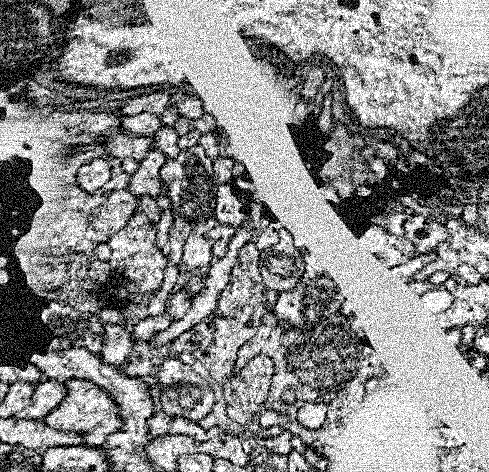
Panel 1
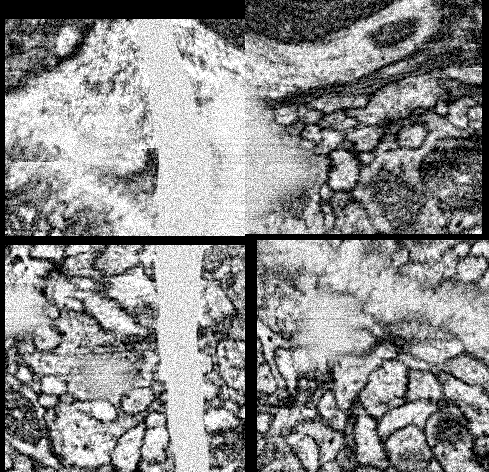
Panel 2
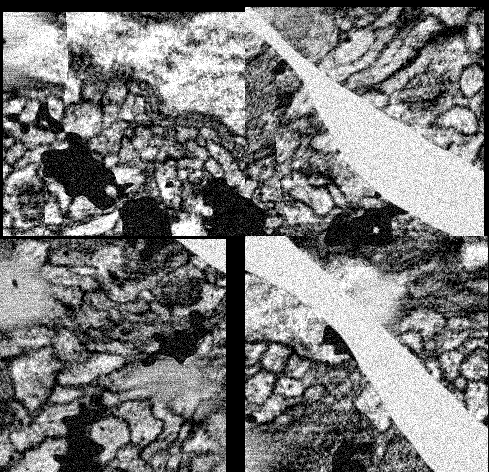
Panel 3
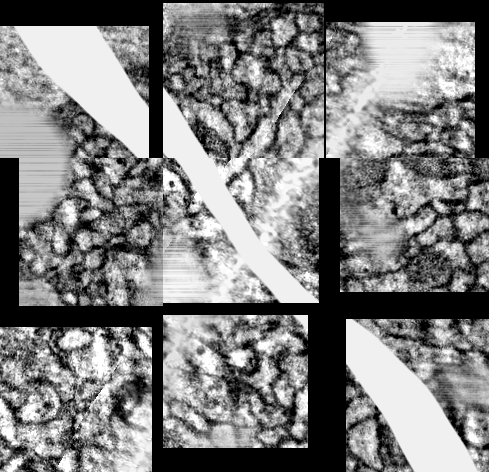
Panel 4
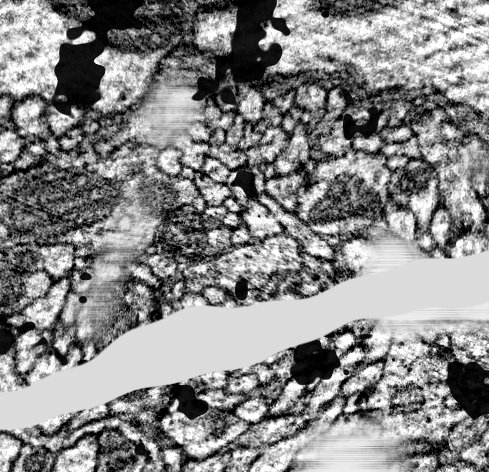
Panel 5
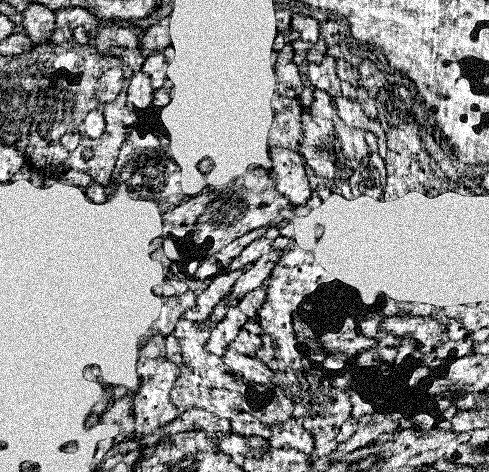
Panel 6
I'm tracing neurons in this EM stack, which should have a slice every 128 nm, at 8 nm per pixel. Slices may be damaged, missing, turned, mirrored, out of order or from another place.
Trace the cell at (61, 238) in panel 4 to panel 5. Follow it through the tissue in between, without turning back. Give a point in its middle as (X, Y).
(452, 152)

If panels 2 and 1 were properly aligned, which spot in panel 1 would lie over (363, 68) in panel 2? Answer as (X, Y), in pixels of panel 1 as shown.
(163, 71)

